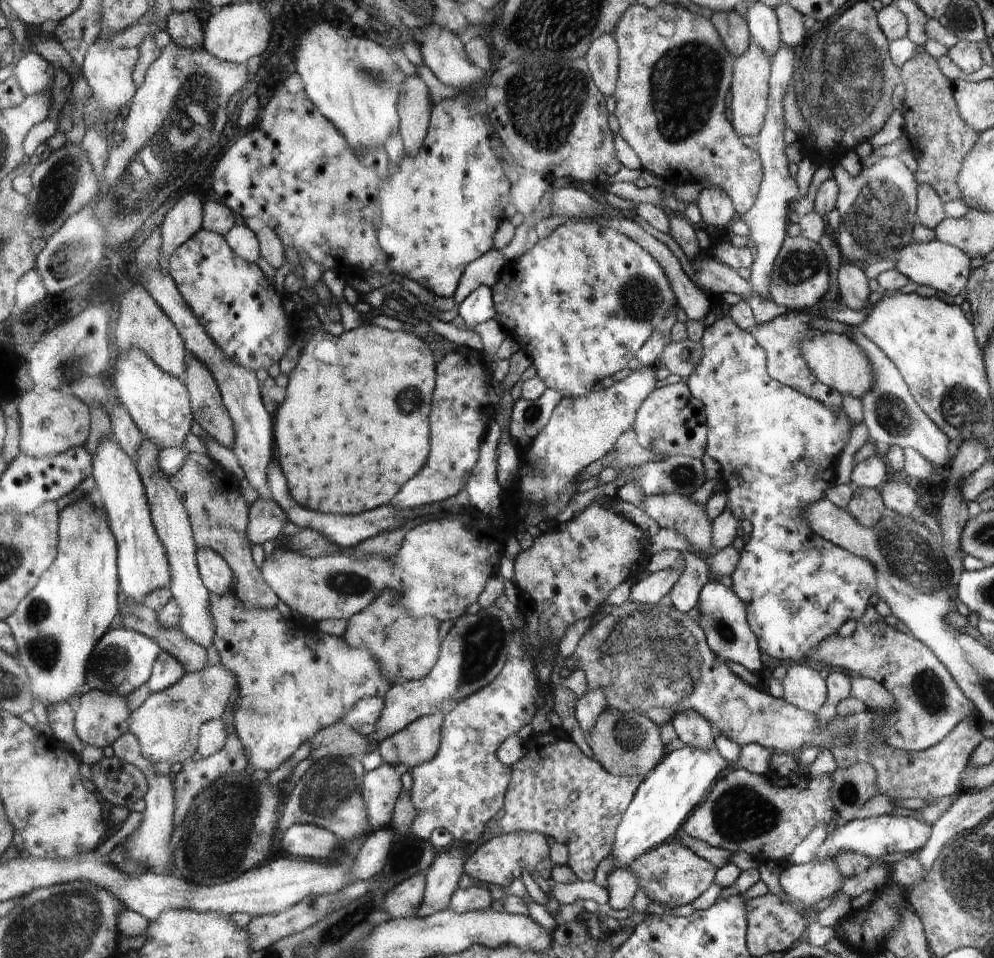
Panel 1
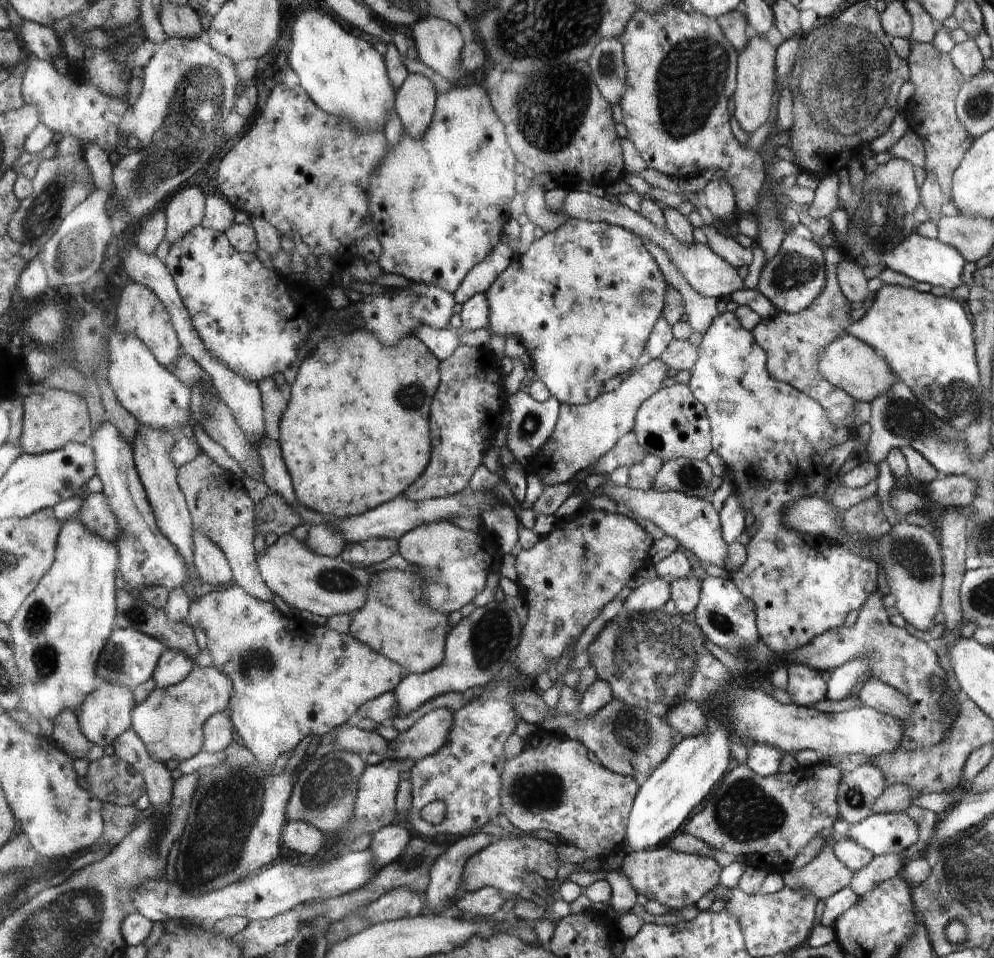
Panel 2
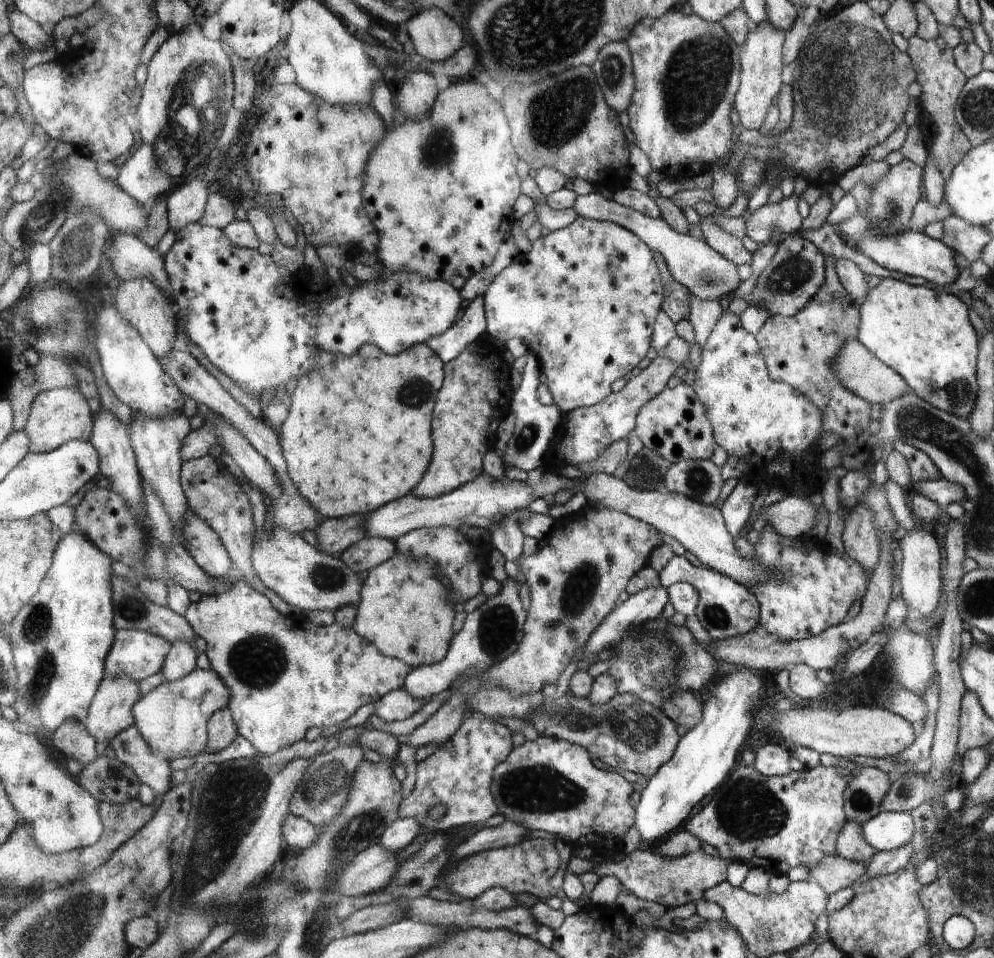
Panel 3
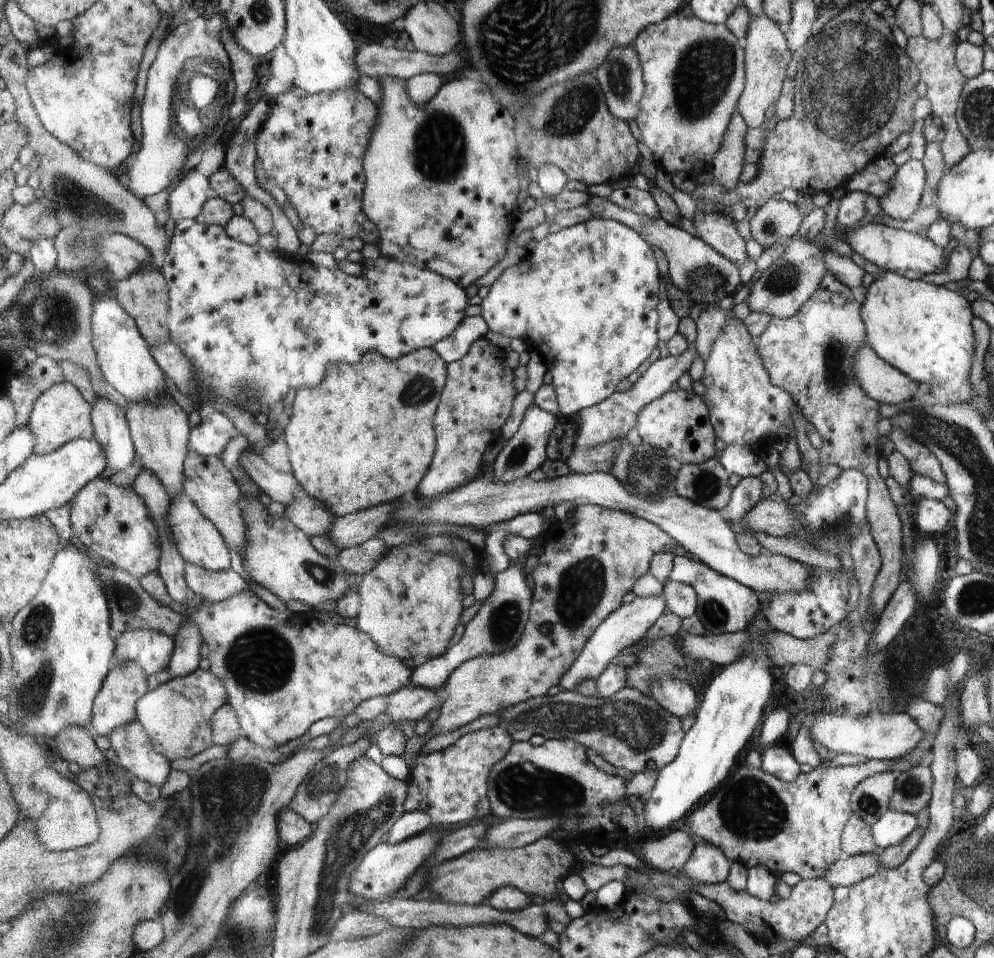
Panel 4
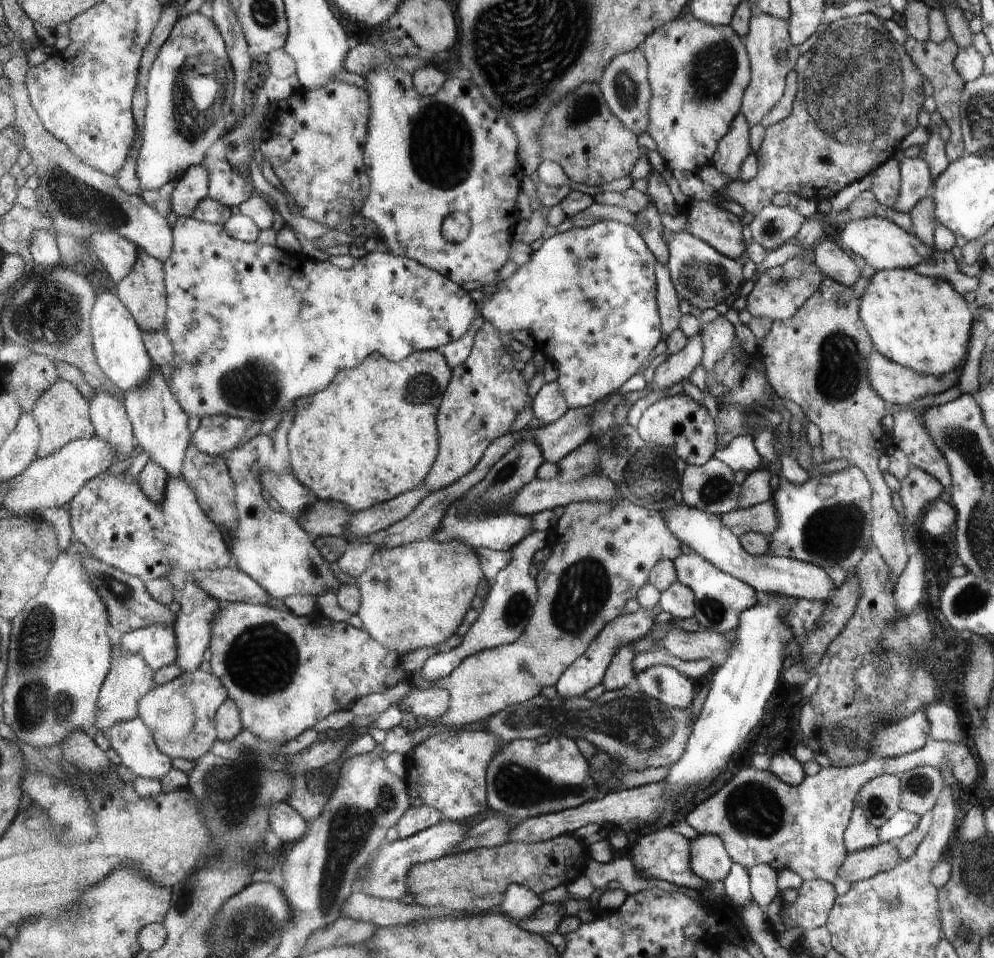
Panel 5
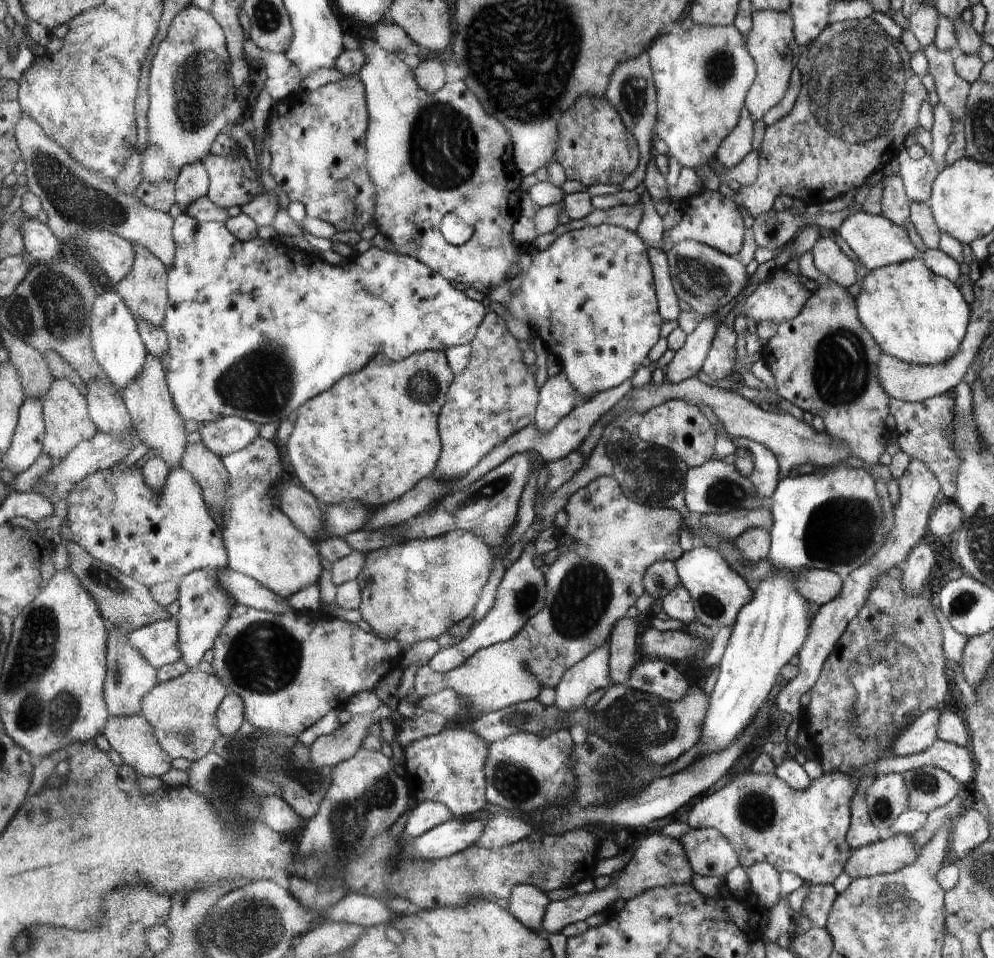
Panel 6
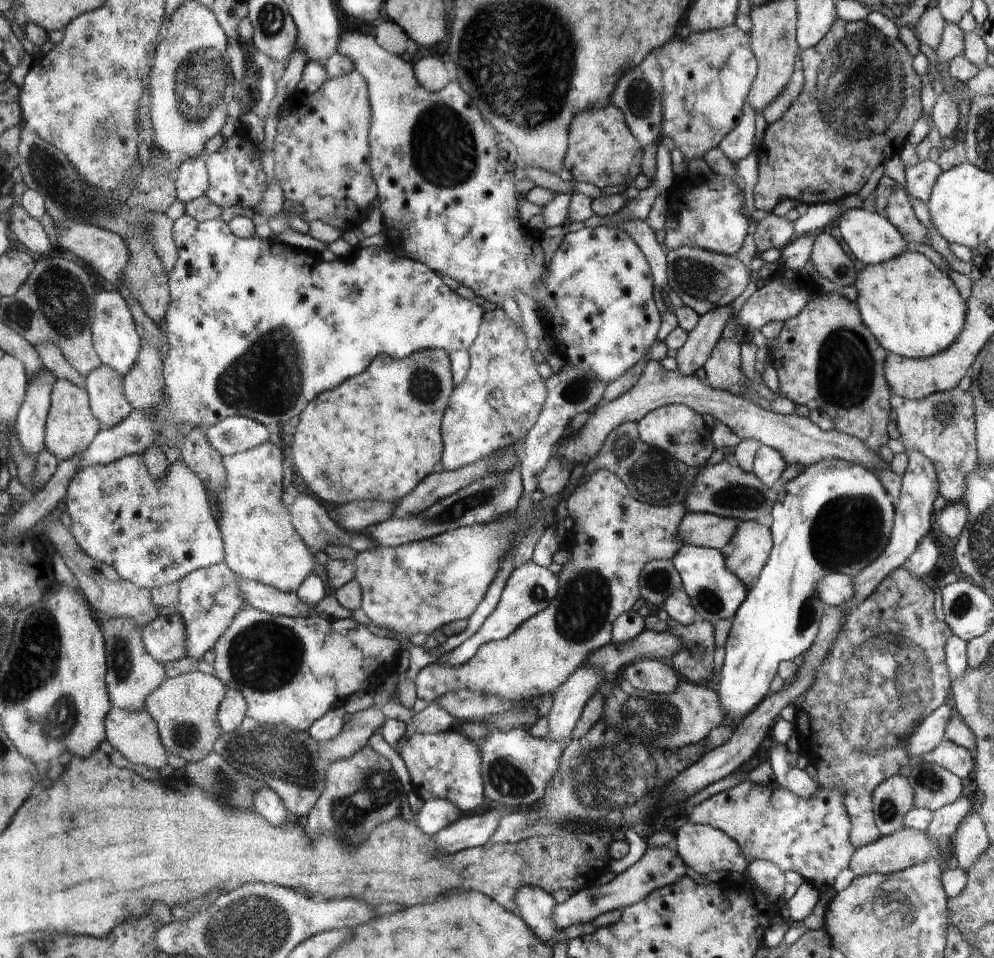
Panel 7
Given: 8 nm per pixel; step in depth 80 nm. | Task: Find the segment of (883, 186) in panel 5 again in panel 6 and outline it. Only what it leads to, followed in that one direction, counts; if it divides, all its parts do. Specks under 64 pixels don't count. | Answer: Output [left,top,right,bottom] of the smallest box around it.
[882,176,910,229]

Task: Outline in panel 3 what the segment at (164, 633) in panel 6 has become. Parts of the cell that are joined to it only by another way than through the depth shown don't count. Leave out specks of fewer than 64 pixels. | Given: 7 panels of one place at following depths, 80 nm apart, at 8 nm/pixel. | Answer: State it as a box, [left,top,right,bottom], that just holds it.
[107,629,172,683]

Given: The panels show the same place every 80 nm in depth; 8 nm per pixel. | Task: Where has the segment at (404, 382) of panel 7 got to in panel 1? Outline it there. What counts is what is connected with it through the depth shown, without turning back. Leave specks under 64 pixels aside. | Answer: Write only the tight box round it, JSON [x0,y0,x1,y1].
[274,314,436,515]

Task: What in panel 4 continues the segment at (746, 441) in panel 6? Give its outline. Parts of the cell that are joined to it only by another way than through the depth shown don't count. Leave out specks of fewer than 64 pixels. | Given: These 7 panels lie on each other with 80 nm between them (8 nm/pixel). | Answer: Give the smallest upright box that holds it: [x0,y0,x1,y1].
[722,477,762,526]

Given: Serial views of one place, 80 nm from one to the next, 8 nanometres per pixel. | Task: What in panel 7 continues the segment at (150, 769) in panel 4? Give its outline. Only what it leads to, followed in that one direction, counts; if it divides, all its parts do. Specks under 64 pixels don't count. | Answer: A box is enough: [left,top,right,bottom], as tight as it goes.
[105,707,168,770]

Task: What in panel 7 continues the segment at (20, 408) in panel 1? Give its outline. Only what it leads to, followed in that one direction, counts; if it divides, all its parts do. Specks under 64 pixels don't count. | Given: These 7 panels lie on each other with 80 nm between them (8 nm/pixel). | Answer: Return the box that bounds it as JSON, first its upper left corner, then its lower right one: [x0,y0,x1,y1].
[45,379,102,461]

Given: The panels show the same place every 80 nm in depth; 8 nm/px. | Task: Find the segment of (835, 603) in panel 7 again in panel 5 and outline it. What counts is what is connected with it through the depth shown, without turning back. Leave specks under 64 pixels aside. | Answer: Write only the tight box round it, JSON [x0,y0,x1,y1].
[662,502,836,603]

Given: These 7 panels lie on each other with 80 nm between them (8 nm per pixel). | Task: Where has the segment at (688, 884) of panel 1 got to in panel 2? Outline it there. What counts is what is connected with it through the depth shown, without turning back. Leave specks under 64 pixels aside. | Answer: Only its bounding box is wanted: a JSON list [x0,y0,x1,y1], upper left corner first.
[618,845,721,912]

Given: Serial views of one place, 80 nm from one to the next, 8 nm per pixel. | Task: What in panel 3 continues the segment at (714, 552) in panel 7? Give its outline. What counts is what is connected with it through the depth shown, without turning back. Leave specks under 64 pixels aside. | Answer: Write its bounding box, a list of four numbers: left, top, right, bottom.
[659,555,759,641]

